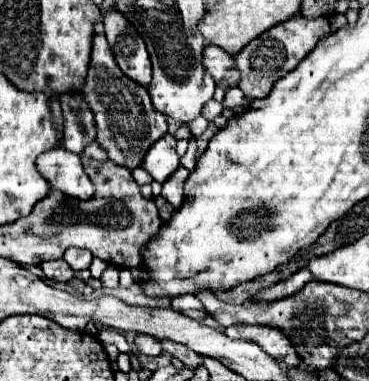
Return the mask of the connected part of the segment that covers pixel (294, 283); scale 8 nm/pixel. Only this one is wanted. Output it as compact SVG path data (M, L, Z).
M305 267L305 269L297 271L295 275L291 275L289 279L279 281L277 285L273 285L273 287L269 287L269 289L261 289L261 293L257 293L257 297L253 297L253 299L255 299L255 301L265 301L265 303L285 299L285 297L289 297L289 295L295 295L301 287L305 287L309 279L311 279L311 273L309 273L309 269Z

